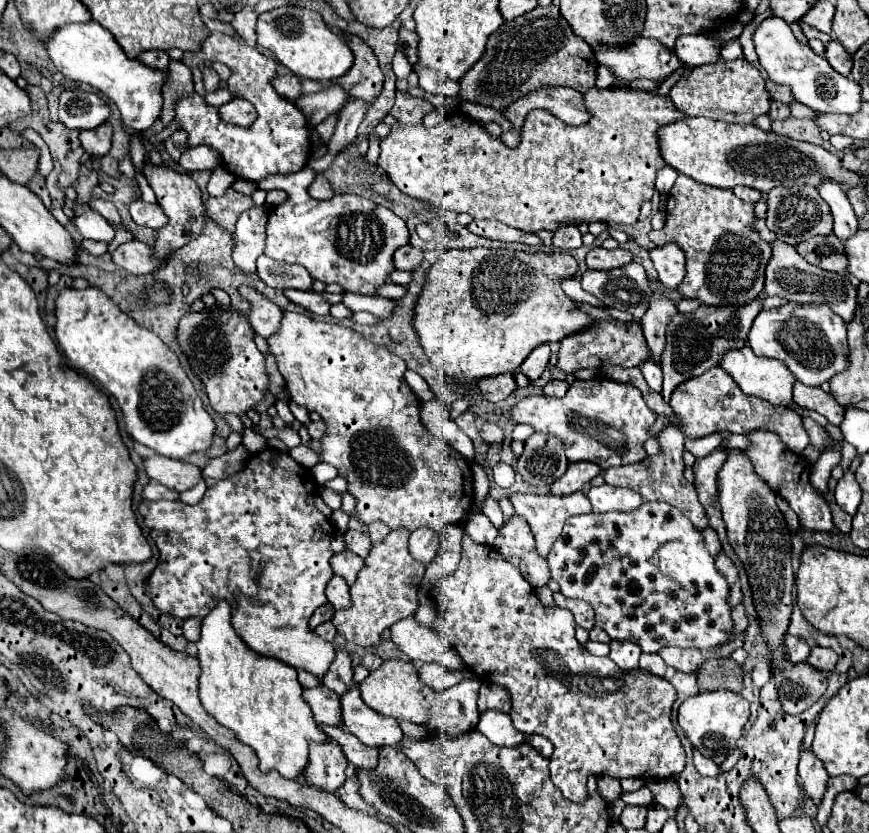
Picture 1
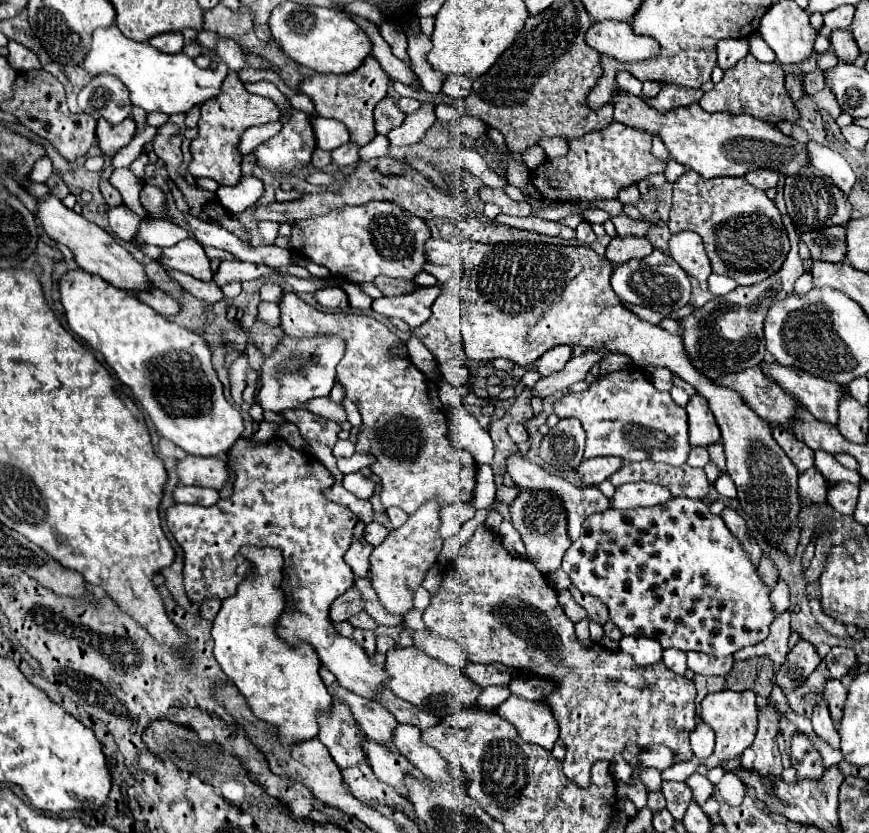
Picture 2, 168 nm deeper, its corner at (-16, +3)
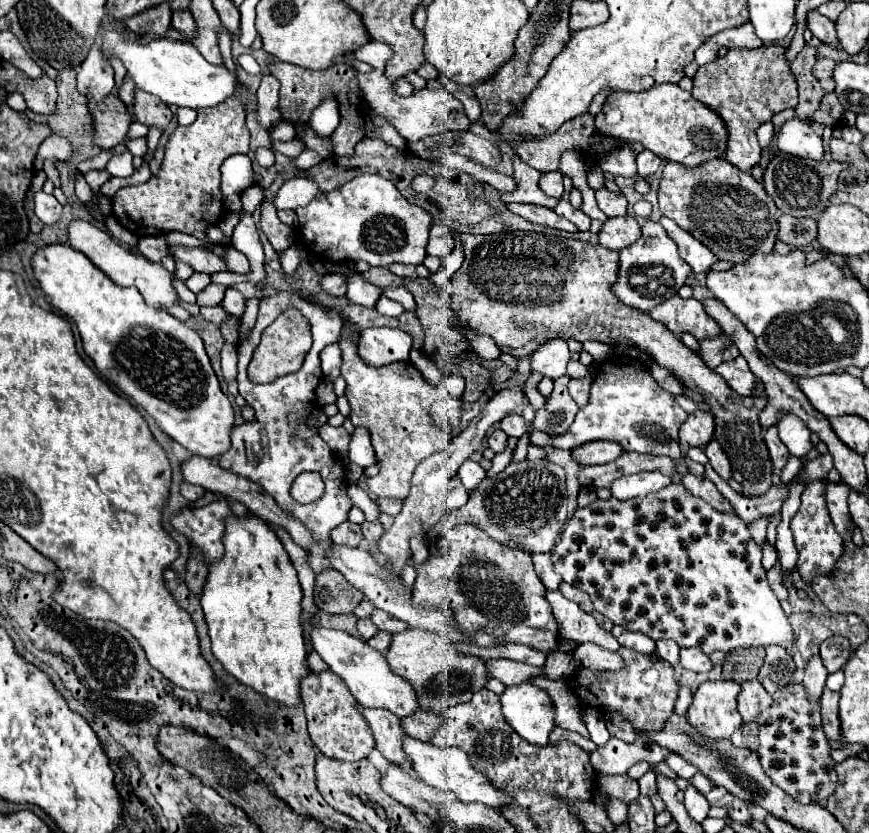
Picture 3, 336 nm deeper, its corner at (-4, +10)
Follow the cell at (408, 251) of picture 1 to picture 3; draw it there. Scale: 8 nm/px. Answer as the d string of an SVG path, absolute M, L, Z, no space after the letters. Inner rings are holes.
M434 224L432 232L430 232L430 240L428 240L426 252L432 254L432 256L444 258L452 248L454 248L454 244L452 244L452 234L450 234L448 226Z

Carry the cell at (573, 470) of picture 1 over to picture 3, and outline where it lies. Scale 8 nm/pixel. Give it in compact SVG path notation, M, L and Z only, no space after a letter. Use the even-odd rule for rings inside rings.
M592 440L588 444L576 446L572 450L572 458L582 464L582 466L592 466L592 464L606 464L616 460L622 454L622 446L612 440Z

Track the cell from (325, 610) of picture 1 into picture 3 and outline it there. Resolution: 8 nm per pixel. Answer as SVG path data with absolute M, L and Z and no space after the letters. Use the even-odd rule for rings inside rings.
M326 568L314 582L314 604L328 614L350 614L364 600L364 596L352 588L340 572Z

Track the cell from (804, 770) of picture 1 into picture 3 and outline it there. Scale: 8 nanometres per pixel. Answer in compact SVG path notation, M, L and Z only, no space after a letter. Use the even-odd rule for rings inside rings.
M812 656L806 664L806 670L804 670L804 686L808 688L808 696L812 696L812 700L818 700L822 690L824 690L824 682L826 682L826 676L828 676L828 670L824 668L820 656Z

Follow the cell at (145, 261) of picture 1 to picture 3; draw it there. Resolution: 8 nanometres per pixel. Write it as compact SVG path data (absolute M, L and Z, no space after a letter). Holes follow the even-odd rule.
M172 246L170 252L184 260L186 264L190 264L196 272L206 272L206 274L212 274L212 272L226 272L228 266L222 258L218 258L214 252L210 250L204 250L204 248L184 248L184 246Z

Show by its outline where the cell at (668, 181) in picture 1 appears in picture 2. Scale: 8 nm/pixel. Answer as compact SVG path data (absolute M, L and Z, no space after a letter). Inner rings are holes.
M668 159L668 167L666 167L666 171L664 171L664 177L666 177L666 181L670 181L670 183L676 183L684 173L686 173L688 169L684 169L678 161L674 161L674 159Z

